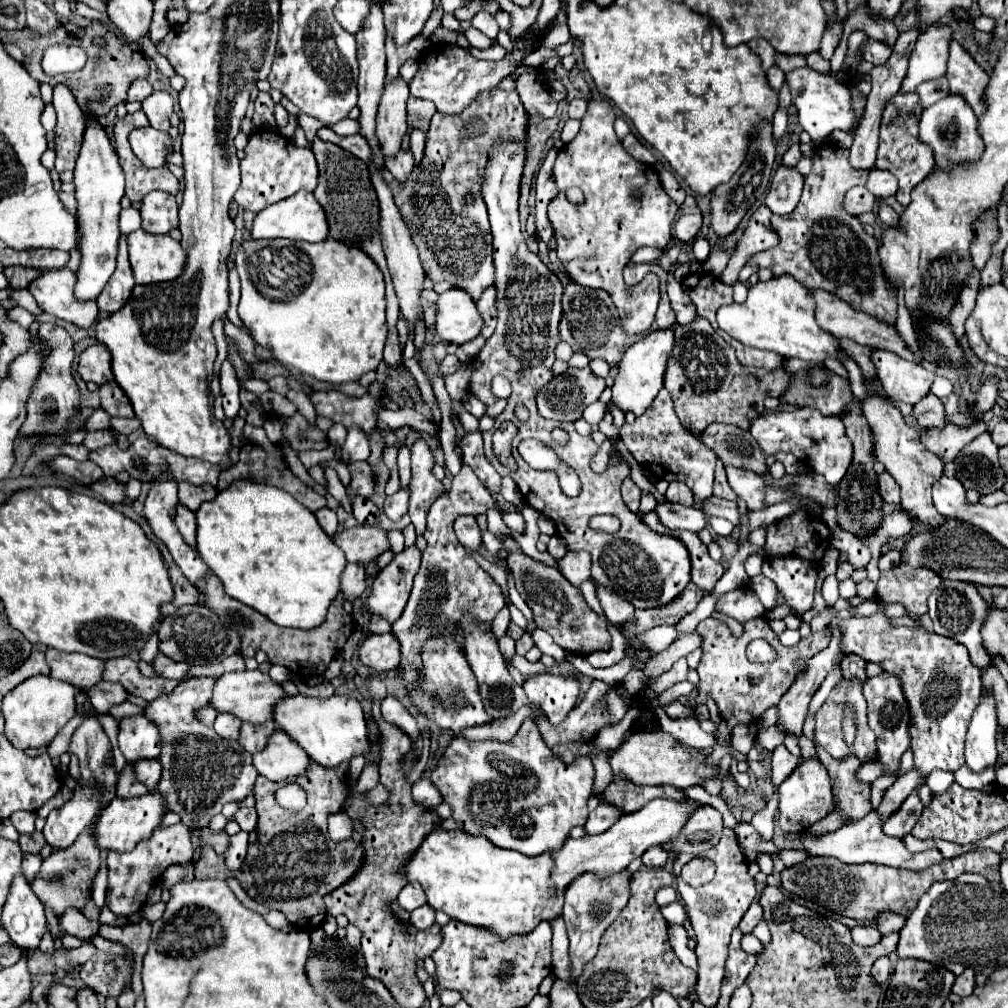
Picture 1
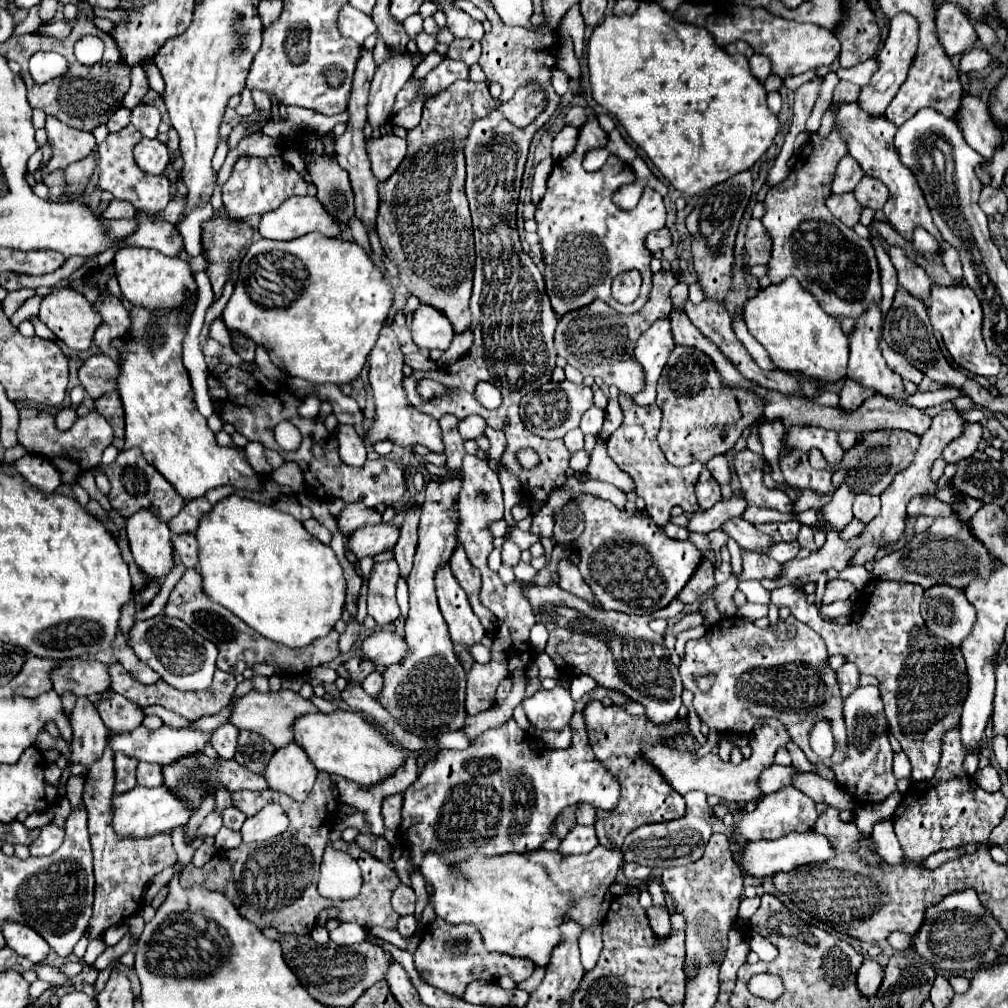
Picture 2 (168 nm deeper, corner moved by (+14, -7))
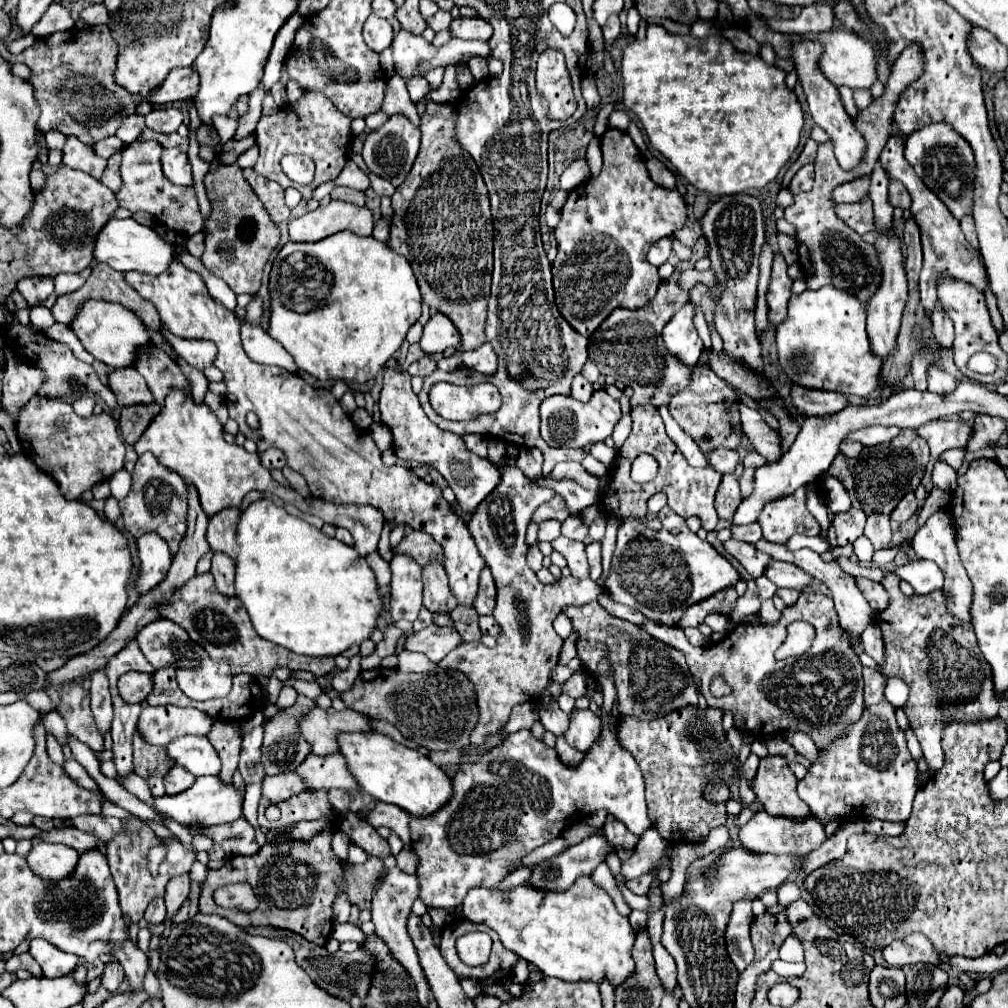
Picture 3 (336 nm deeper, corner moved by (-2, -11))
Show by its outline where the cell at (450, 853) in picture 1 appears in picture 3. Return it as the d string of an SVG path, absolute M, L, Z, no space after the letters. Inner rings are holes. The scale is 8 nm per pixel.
M590 875L578 877L574 885L566 891L544 891L528 883L522 883L512 889L494 889L494 891L472 889L462 901L462 913L468 921L484 923L490 929L494 929L500 935L500 941L504 943L506 949L534 963L548 977L558 977L562 981L586 979L594 983L600 983L604 977L608 977L612 985L618 985L634 971L634 961L630 955L634 929L630 921L616 911L612 897L602 887L598 887Z

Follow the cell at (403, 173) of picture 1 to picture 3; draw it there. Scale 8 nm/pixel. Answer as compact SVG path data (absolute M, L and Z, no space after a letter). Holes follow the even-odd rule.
M392 115L382 127L378 127L366 137L362 157L372 173L384 177L394 187L398 187L410 173L414 159L418 155L418 149L420 149L420 129L414 127L404 115Z

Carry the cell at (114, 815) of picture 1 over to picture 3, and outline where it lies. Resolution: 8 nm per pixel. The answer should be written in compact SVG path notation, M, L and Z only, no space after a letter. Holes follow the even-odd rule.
M212 775L196 779L196 783L182 793L154 797L154 807L156 807L156 811L160 811L160 815L170 817L184 827L198 827L198 825L210 827L210 825L230 823L230 821L242 817L240 793L232 785L224 785L224 783L220 783L218 777L212 777Z

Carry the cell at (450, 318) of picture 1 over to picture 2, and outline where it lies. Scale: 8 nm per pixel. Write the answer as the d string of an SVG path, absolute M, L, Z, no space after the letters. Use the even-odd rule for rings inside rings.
M420 305L414 311L410 331L412 331L412 341L418 345L418 349L444 351L444 349L448 349L448 345L454 337L452 325L444 317L444 313L440 313L434 307L428 307L428 305Z

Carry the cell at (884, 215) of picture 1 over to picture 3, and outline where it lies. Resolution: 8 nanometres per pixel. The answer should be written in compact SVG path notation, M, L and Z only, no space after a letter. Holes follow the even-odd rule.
M936 301L934 309L932 309L932 323L934 323L936 339L940 341L940 347L942 347L942 349L952 347L952 341L954 341L954 327L952 327L950 317L944 313L944 307L942 307L940 301Z

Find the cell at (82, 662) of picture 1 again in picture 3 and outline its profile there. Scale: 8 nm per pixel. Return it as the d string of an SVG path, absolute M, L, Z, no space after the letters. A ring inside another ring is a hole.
M128 671L118 679L118 693L126 703L142 703L152 691L152 675Z

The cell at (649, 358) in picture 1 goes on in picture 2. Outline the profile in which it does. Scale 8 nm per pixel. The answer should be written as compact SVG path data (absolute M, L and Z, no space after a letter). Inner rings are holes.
M662 317L660 321L654 321L638 339L638 345L634 349L636 361L646 371L646 387L642 393L634 395L636 405L652 405L656 399L656 381L672 353L676 343L672 341L672 329L668 317Z

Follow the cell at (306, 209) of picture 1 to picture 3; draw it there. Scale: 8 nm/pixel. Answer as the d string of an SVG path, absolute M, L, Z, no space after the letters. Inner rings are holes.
M330 201L316 211L296 217L288 223L292 241L320 241L338 231L350 229L356 235L372 235L372 213L366 207L356 207L346 201Z

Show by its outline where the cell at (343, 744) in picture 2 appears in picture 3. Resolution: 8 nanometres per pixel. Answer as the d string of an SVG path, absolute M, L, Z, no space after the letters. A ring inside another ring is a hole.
M380 731L338 733L336 741L352 777L374 799L394 803L406 809L410 815L430 815L448 803L448 797L452 795L450 777L418 749L400 745Z

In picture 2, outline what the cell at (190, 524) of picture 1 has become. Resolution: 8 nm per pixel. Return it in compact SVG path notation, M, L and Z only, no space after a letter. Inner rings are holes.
M186 533L186 535L172 535L172 545L176 549L178 559L192 569L198 569L198 545L196 537Z

